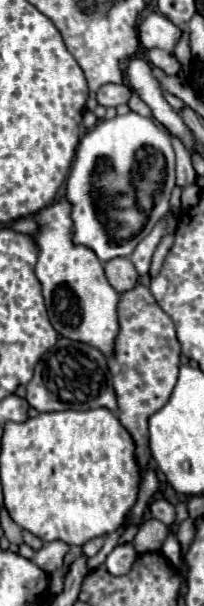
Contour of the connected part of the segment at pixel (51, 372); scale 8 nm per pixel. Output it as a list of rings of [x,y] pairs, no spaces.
[[[58,338],[56,346],[52,346],[36,364],[34,378],[26,386],[26,400],[38,412],[56,412],[56,410],[90,410],[90,408],[108,408],[116,412],[116,396],[112,388],[112,376],[106,366],[106,356],[84,342],[74,342],[66,338]]]

